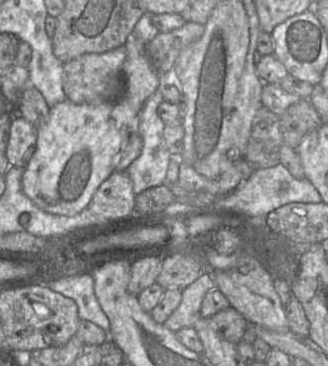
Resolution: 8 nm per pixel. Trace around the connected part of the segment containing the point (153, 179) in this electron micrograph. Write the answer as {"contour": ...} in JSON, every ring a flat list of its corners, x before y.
{"contour":[[156,90,146,101,137,119,136,132,142,138,142,151,125,170,133,182,135,195,164,184,173,157,164,140,165,124,157,113,163,101,161,91]]}

